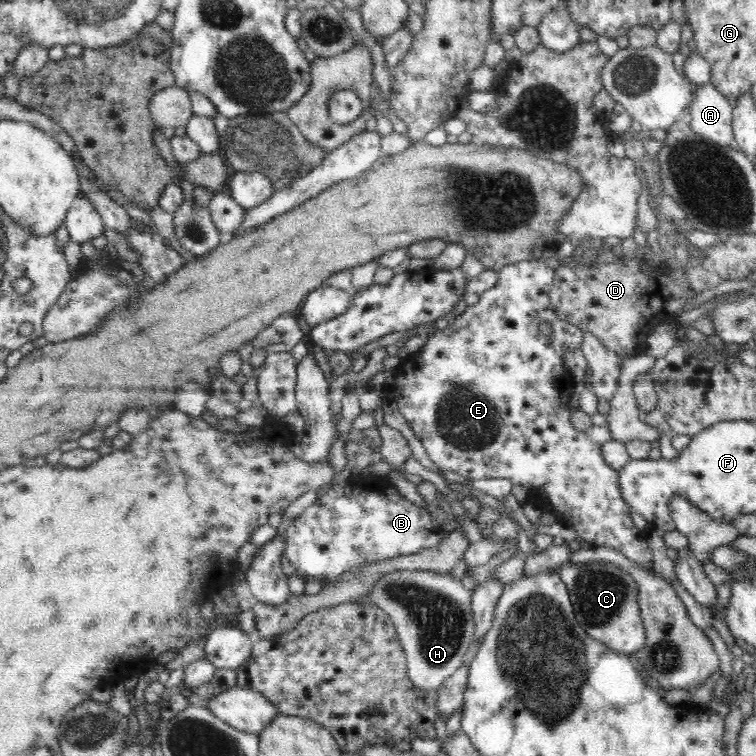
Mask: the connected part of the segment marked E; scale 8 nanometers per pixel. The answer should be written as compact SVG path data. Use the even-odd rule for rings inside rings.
M538 260L518 261L516 264L508 264L497 271L498 280L494 287L484 291L479 295L476 304L468 306L462 314L455 317L449 322L448 326L435 332L428 337L426 343L420 350L413 355L402 360L398 368L400 372L396 374L396 382L402 382L402 396L396 400L398 402L398 410L405 418L406 427L414 430L414 434L422 441L422 445L426 449L428 457L441 471L452 471L462 475L463 477L482 480L482 478L509 478L514 485L522 485L528 489L529 496L536 493L538 495L538 506L544 512L551 512L555 520L564 526L572 526L577 530L577 536L589 542L594 547L608 547L616 549L620 553L636 563L638 567L646 571L653 571L653 555L646 541L646 533L638 529L632 517L630 517L630 506L623 500L620 484L618 483L619 472L612 469L602 457L602 446L594 444L588 439L588 434L581 430L574 429L570 422L570 399L571 395L578 385L568 372L564 365L564 356L568 350L580 348L583 332L573 327L569 322L560 320L555 312L550 308L549 292L550 286L554 282L554 270L544 262ZM548 322L552 331L547 336L540 332L540 324Z

